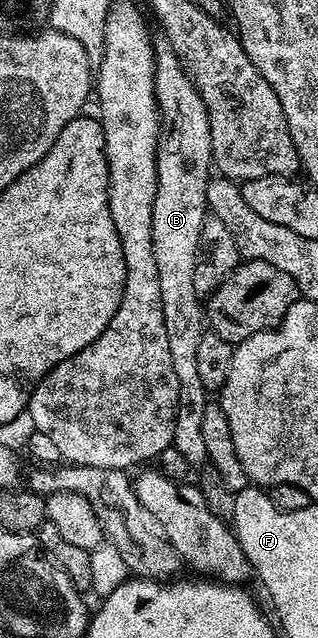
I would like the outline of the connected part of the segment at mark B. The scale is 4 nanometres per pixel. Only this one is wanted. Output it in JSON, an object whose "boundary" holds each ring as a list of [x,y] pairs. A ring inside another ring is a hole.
{"boundary":[[[162,40],[154,51],[154,95],[160,111],[158,151],[156,152],[156,200],[152,204],[152,252],[156,255],[156,273],[160,275],[160,300],[164,304],[164,328],[168,331],[168,353],[172,355],[172,368],[176,368],[178,381],[178,407],[174,429],[173,453],[178,453],[190,466],[201,467],[206,462],[206,449],[201,434],[202,417],[208,401],[208,392],[196,369],[196,351],[200,348],[200,336],[207,333],[208,319],[204,302],[196,292],[196,279],[192,272],[198,259],[200,228],[208,213],[206,189],[212,177],[212,136],[208,112],[204,100],[187,74],[170,43]]]}

